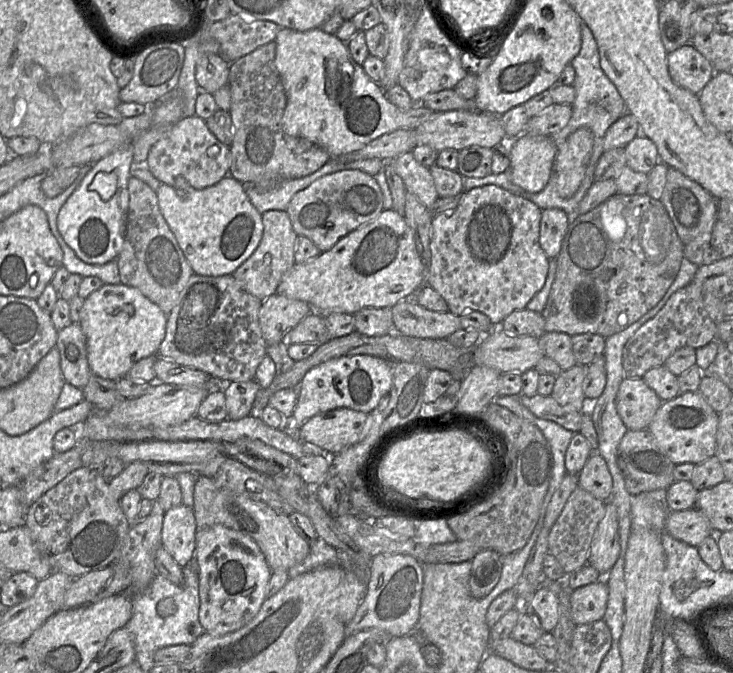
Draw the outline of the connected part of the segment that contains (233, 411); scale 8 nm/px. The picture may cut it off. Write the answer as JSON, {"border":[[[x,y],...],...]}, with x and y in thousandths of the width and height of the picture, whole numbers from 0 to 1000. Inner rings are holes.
{"border":[[[348,563],[334,568],[314,568],[304,572],[310,623],[329,624],[345,611],[345,600],[355,579]]]}

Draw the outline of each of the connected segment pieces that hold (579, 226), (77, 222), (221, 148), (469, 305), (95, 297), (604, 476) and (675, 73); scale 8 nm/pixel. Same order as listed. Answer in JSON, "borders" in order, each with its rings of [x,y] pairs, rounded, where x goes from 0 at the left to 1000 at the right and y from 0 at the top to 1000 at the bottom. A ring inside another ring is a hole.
{"borders":[[[[839,287],[797,318],[775,321],[776,336],[759,382],[757,413],[738,464],[744,493],[778,499],[805,495],[829,502],[870,477],[900,449],[926,404],[933,363],[903,299],[883,288]]],[[[179,211],[124,247],[106,279],[83,308],[78,337],[105,382],[120,392],[158,386],[169,361],[175,312],[175,269],[183,250]]],[[[263,171],[248,174],[226,192],[202,227],[198,247],[220,273],[236,278],[248,291],[297,272],[312,260],[312,217],[302,212],[284,192],[281,180]]],[[[659,275],[632,284],[625,306],[592,322],[588,337],[587,398],[583,423],[608,447],[611,462],[622,470],[652,462],[667,471],[674,486],[700,462],[716,459],[742,425],[749,383],[735,360],[739,311],[726,299],[677,275]]],[[[141,422],[117,444],[109,464],[108,483],[119,507],[119,533],[127,557],[160,566],[190,535],[216,526],[225,501],[228,467],[187,428]]],[[[814,672],[804,679],[789,704],[790,724],[820,744],[829,744],[835,733],[835,707],[823,679]]],[[[943,64],[911,79],[910,98],[920,123],[950,141],[954,141],[975,108],[970,92]]]]}

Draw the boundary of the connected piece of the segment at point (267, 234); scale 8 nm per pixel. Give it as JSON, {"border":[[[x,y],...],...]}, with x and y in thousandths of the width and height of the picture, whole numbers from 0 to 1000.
{"border":[[[366,312],[357,316],[357,331],[359,349],[353,364],[317,409],[336,434],[359,447],[377,435],[382,418],[402,392],[401,377],[407,349],[390,312]]]}

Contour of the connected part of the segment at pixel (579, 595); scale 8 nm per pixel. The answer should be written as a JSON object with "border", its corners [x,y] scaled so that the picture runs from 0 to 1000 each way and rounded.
{"border":[[[824,860],[779,878],[779,917],[784,929],[804,927],[823,920],[829,883]]]}

